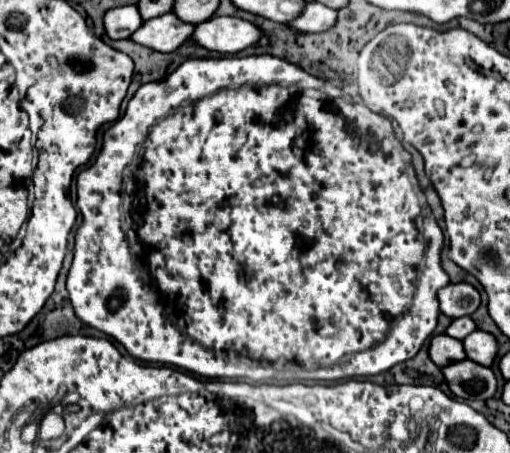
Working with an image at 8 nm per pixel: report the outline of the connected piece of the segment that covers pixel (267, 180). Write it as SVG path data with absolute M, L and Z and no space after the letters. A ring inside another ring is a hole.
M272 55L242 57L242 59L234 59L234 57L232 59L188 59L164 81L142 85L136 91L136 95L130 99L124 117L120 117L106 131L102 151L98 153L94 165L84 169L76 179L76 187L78 187L76 205L82 214L82 225L76 230L74 261L68 273L66 287L68 287L70 301L72 301L72 307L78 319L114 337L136 359L150 361L150 363L162 363L162 365L174 365L178 369L198 373L208 379L240 379L242 377L242 379L252 379L252 381L340 381L344 377L350 379L358 375L378 375L378 373L388 371L396 363L412 359L422 347L422 343L436 329L438 315L440 315L436 293L438 289L450 283L448 275L444 273L440 265L440 249L444 243L444 235L430 215L422 219L422 225L424 225L422 233L418 231L418 217L422 209L418 203L418 195L406 173L406 163L404 163L406 151L396 141L390 121L382 115L368 113L360 105L354 105L348 95L330 99L326 93L316 91L322 87L324 87L322 79L316 79L308 75L306 71L302 71L300 67L284 59L272 57ZM126 237L136 237L136 249L144 249L146 269L138 269L136 263L130 263L130 247L126 243Z

